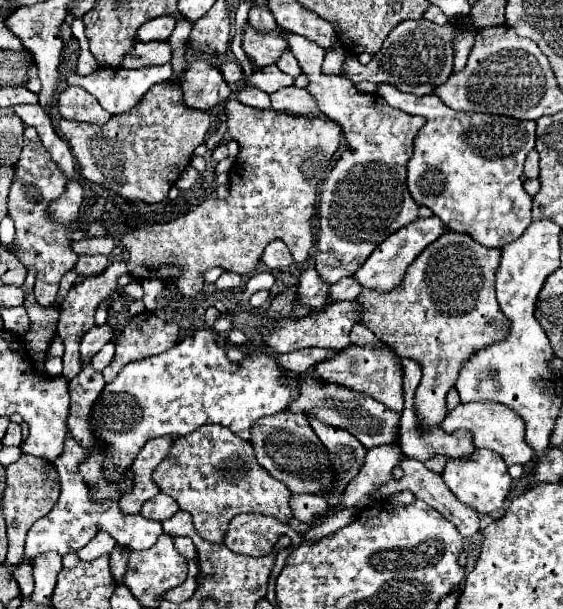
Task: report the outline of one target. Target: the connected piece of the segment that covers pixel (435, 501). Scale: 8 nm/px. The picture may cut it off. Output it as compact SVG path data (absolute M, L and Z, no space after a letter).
M402 454L402 460L400 460L400 466L404 468L404 478L398 480L398 482L386 482L382 488L376 490L376 494L374 494L376 498L388 498L388 496L394 494L394 492L410 490L418 500L424 500L426 504L430 504L432 508L436 508L438 512L442 512L442 516L444 516L446 520L450 520L450 522L458 528L458 532L460 532L464 538L470 538L470 536L478 534L478 530L480 530L478 514L476 514L470 506L462 504L462 502L448 490L448 486L444 484L444 480L442 480L440 474L430 472L422 462L418 462L418 460L410 460L410 458L404 456L404 454Z

